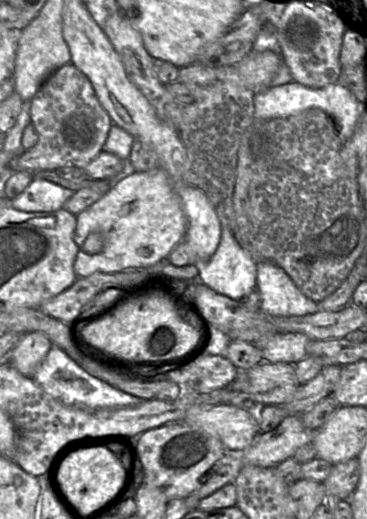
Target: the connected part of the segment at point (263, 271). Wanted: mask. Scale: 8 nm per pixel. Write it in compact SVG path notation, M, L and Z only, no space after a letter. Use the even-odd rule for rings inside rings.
M257 263L256 289L261 296L260 310L279 317L301 316L319 312L318 303L306 297L279 266Z

